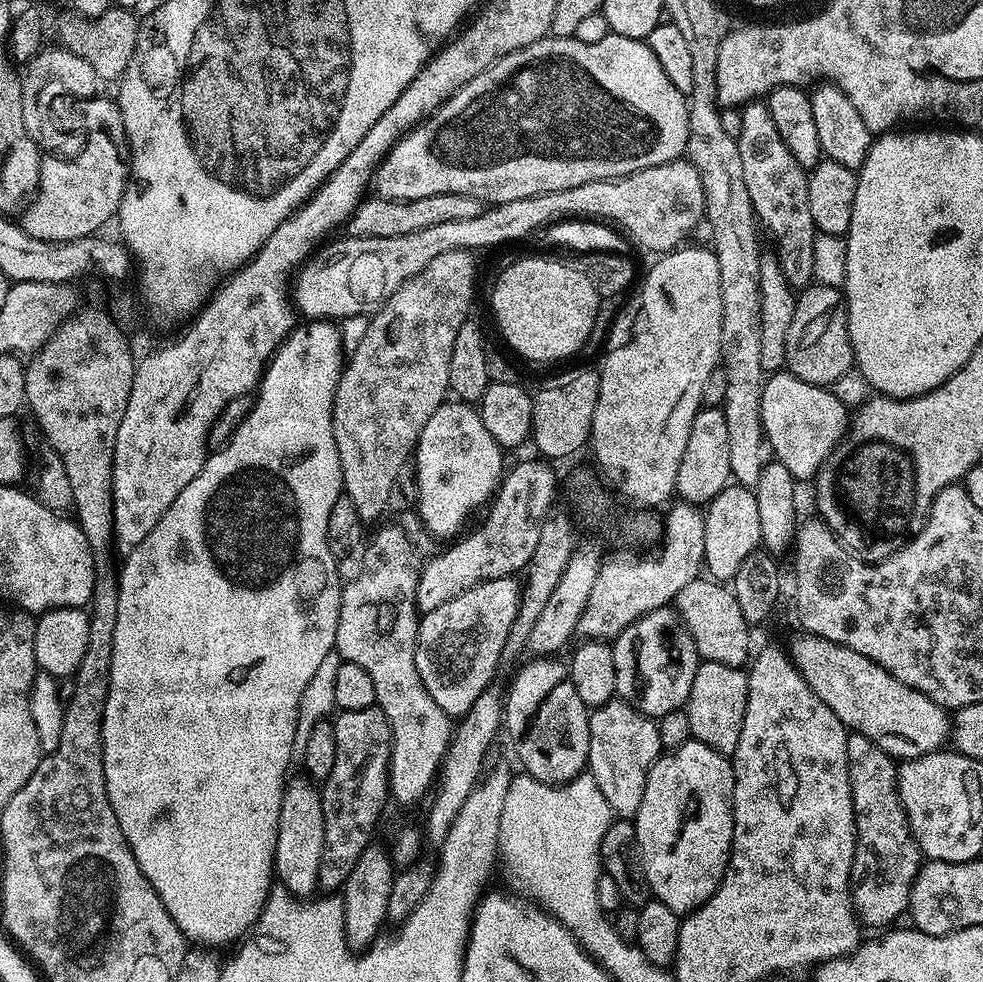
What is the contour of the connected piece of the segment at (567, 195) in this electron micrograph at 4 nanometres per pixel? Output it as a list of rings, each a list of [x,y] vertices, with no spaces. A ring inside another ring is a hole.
[[[686,158],[671,160],[662,166],[650,166],[634,174],[619,176],[613,180],[591,180],[582,182],[582,186],[570,186],[570,190],[550,190],[530,198],[518,198],[514,202],[493,204],[485,207],[478,218],[465,218],[459,222],[441,222],[439,226],[426,226],[426,230],[414,230],[414,234],[402,234],[398,238],[358,238],[348,236],[344,240],[333,239],[316,251],[300,265],[290,288],[295,311],[308,320],[327,320],[341,322],[347,316],[360,316],[363,312],[375,313],[381,304],[385,304],[414,274],[430,264],[438,254],[446,250],[477,250],[476,248],[496,248],[499,244],[512,244],[515,240],[524,240],[531,232],[539,233],[563,220],[595,220],[615,226],[631,243],[645,248],[652,254],[673,251],[685,243],[684,240],[696,227],[701,227],[705,219],[704,187],[698,170]]]

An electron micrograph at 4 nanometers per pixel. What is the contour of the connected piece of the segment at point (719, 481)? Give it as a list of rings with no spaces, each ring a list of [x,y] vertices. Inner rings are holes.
[[[704,406],[690,426],[690,438],[678,465],[675,495],[683,503],[707,506],[732,480],[730,470],[730,437],[726,431],[723,407]]]

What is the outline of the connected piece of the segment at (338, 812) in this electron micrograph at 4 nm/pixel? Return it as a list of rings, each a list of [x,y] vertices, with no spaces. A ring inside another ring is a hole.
[[[378,706],[366,710],[350,710],[340,712],[335,717],[336,741],[338,754],[334,758],[334,770],[330,770],[328,777],[322,781],[320,801],[322,802],[322,818],[324,819],[324,849],[322,862],[318,866],[319,887],[324,890],[343,889],[350,870],[358,862],[364,849],[369,847],[372,830],[376,826],[376,819],[384,808],[384,803],[389,803],[388,791],[388,762],[392,749],[392,735],[388,719],[383,710]]]

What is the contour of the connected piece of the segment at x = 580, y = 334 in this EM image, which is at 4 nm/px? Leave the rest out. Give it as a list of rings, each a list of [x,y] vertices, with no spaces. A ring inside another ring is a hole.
[[[551,255],[528,256],[525,260],[516,260],[496,280],[492,288],[492,312],[496,315],[496,324],[504,335],[504,340],[520,356],[528,360],[537,360],[548,364],[551,360],[564,360],[567,356],[579,353],[584,347],[590,330],[594,330],[594,318],[600,309],[601,296],[594,290],[590,278],[582,274],[571,263],[551,260]]]

